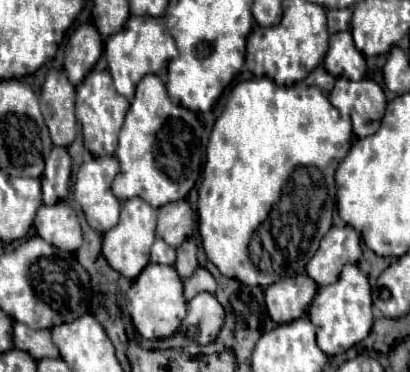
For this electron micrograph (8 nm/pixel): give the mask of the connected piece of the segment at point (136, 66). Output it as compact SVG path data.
M130 16L128 22L116 34L106 38L104 56L106 56L106 62L108 62L110 74L114 78L116 90L124 98L132 100L134 88L142 80L142 76L156 74L160 78L166 78L166 66L172 58L178 56L178 50L176 50L172 36L164 34L160 20L150 18L150 16Z

